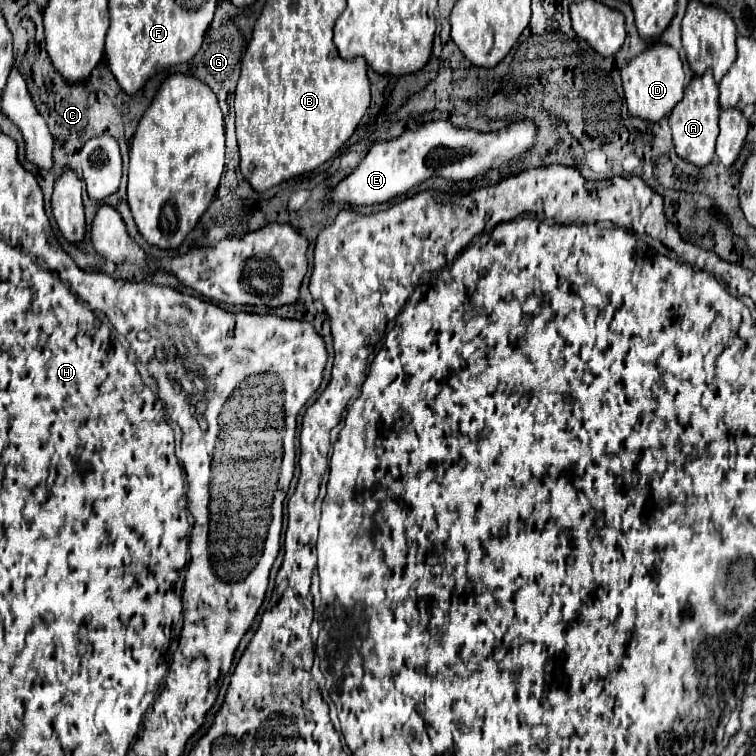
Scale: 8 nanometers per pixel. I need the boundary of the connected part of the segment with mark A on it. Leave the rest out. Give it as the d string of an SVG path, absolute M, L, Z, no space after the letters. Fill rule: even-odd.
M706 71L702 77L694 77L690 81L690 85L686 87L684 99L670 113L672 141L674 141L678 157L682 157L684 161L696 167L708 165L714 159L714 145L718 137L718 117L720 117L718 85L712 77L712 71Z

